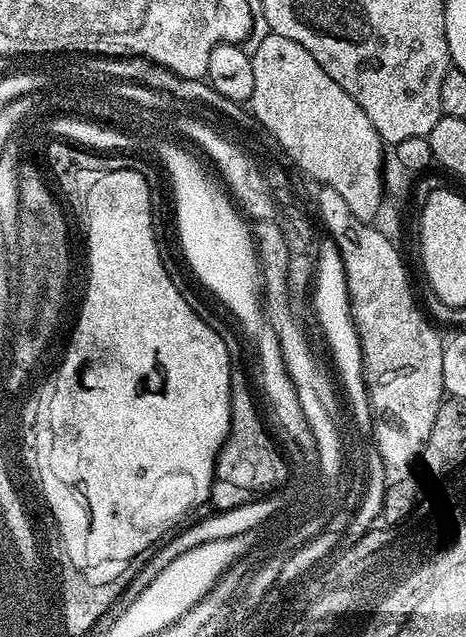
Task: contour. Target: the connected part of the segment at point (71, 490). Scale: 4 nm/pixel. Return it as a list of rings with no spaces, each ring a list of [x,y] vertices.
[[[130,169],[111,171],[95,176],[87,184],[88,191],[86,187],[83,192],[82,206],[86,209],[86,221],[92,223],[92,295],[88,295],[88,307],[84,307],[84,319],[80,319],[76,343],[72,343],[68,363],[64,363],[60,375],[60,391],[56,391],[56,403],[52,403],[56,451],[52,451],[52,476],[46,481],[48,499],[52,499],[56,515],[60,515],[60,527],[64,527],[64,539],[68,539],[68,551],[72,551],[72,559],[76,559],[76,563],[80,563],[80,567],[84,567],[84,571],[88,571],[92,579],[108,579],[108,575],[116,575],[116,571],[124,567],[120,559],[144,555],[177,526],[175,523],[187,511],[209,502],[216,479],[216,458],[232,424],[231,361],[227,355],[225,336],[207,319],[203,319],[193,304],[192,307],[188,304],[187,297],[183,295],[185,292],[176,287],[163,267],[160,249],[155,243],[151,193],[144,174],[145,172],[134,172]]]

